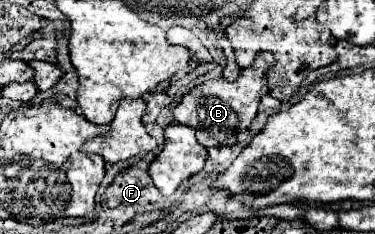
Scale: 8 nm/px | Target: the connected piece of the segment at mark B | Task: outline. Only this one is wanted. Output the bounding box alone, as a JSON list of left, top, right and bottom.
[171,52,275,148]

